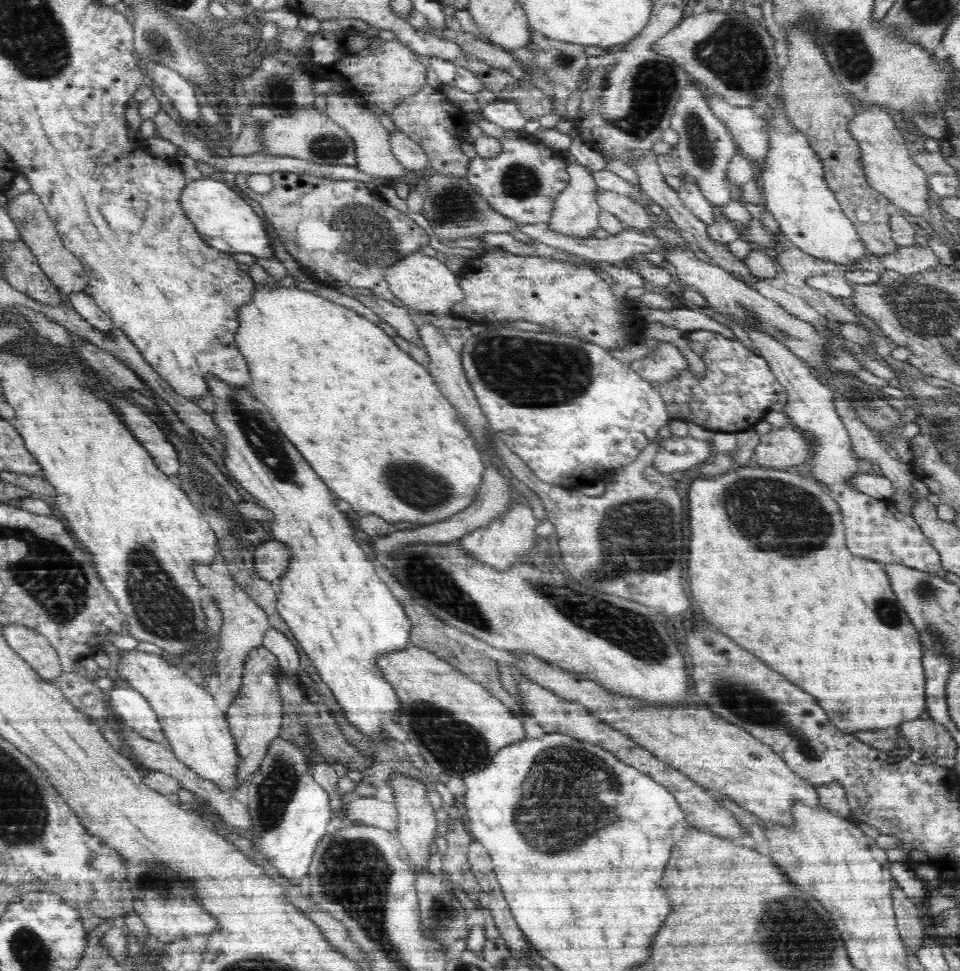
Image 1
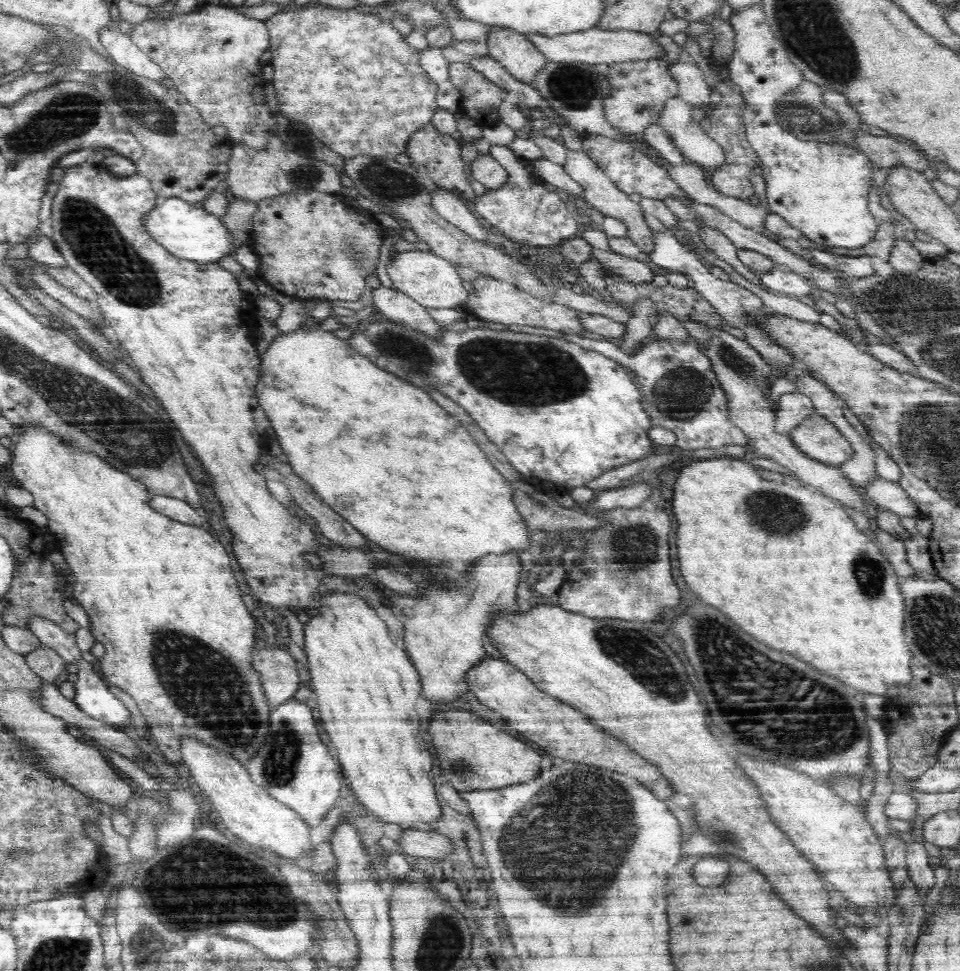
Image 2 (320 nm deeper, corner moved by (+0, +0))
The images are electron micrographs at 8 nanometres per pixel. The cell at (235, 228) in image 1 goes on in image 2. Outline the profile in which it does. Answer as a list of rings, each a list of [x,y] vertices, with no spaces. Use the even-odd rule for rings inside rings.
[[[178,198],[159,201],[159,205],[147,214],[144,231],[159,242],[166,250],[184,260],[192,262],[216,262],[234,252],[231,250],[232,235],[219,218],[208,214],[200,204],[191,204]]]

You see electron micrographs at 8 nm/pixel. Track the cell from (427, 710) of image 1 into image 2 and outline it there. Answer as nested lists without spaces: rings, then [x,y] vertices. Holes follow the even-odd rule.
[[[468,711],[436,712],[430,722],[433,748],[442,774],[456,790],[494,790],[516,783],[528,783],[541,774],[539,749],[518,741],[491,722]]]

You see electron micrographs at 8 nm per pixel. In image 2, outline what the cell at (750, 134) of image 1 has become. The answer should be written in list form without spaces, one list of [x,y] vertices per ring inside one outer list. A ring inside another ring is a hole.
[[[683,57],[675,61],[667,70],[668,74],[679,83],[678,96],[694,108],[704,108],[710,112],[710,87],[704,81],[704,72],[690,59]]]

